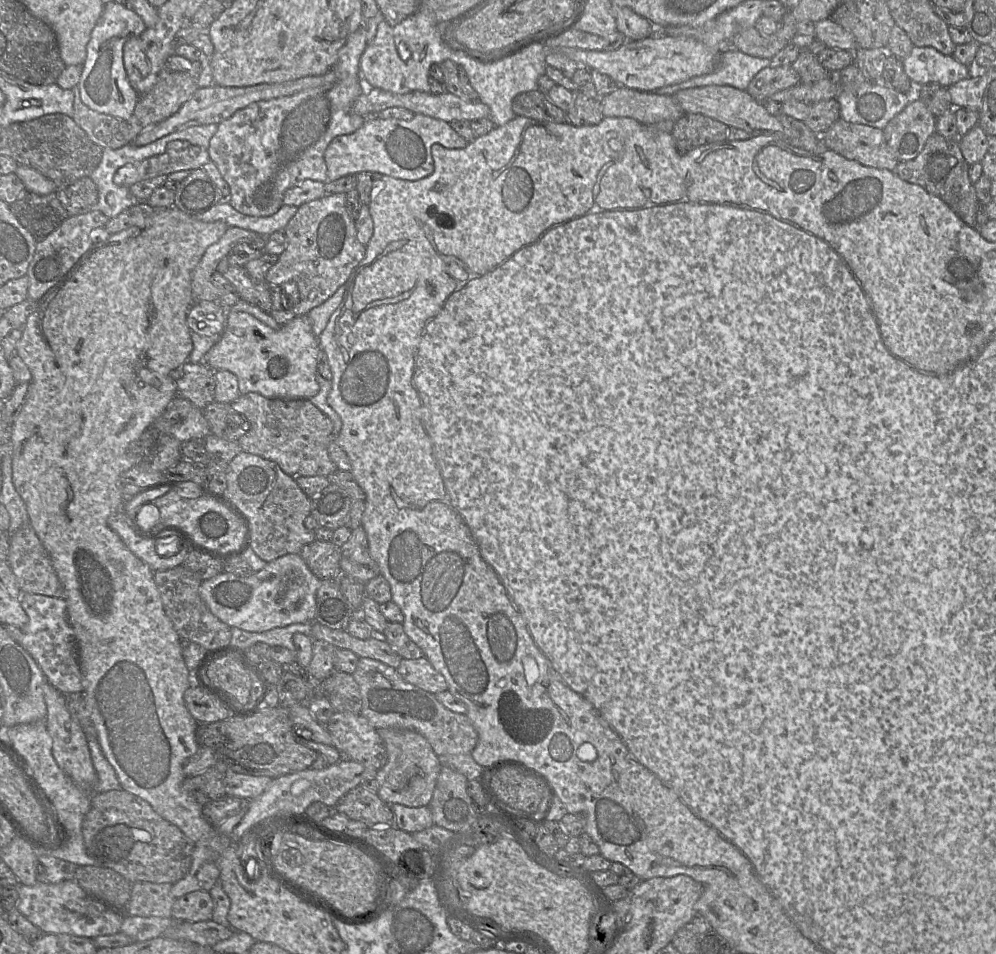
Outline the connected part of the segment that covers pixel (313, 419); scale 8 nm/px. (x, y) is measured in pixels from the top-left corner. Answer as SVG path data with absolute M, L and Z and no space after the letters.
M250 392L240 395L231 406L237 413L234 418L249 423L249 430L238 439L243 452L276 462L293 478L327 477L338 469L328 452L333 441L333 422L309 399L267 398Z

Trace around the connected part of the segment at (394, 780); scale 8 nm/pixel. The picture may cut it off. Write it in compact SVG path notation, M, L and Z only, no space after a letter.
M379 728L377 731L387 752L387 762L376 774L378 796L389 805L427 806L441 770L439 757L432 746L424 736L413 730Z

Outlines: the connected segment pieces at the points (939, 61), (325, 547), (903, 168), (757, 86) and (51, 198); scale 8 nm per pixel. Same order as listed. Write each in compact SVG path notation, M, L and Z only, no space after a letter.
M916 46L902 60L902 65L914 86L936 83L944 87L970 77L974 67L966 66L952 55L944 55L933 47Z
M315 540L302 548L300 556L320 580L333 579L341 571L341 548L331 541Z
M935 132L914 159L899 161L892 172L902 180L917 184L929 194L940 198L964 223L976 227L978 198L974 184L969 179L968 169L969 165L962 155L958 139L946 139Z
M791 65L765 67L749 83L746 92L755 100L766 101L774 93L800 83L800 76Z
M25 192L9 207L37 243L45 239L69 217L56 192L47 195Z

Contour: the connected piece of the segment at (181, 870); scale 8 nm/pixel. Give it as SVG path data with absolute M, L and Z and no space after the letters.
M123 789L92 794L90 809L82 824L82 835L87 853L96 861L95 866L110 868L131 883L173 884L187 875L192 864L195 844L177 826L157 814L148 802Z

